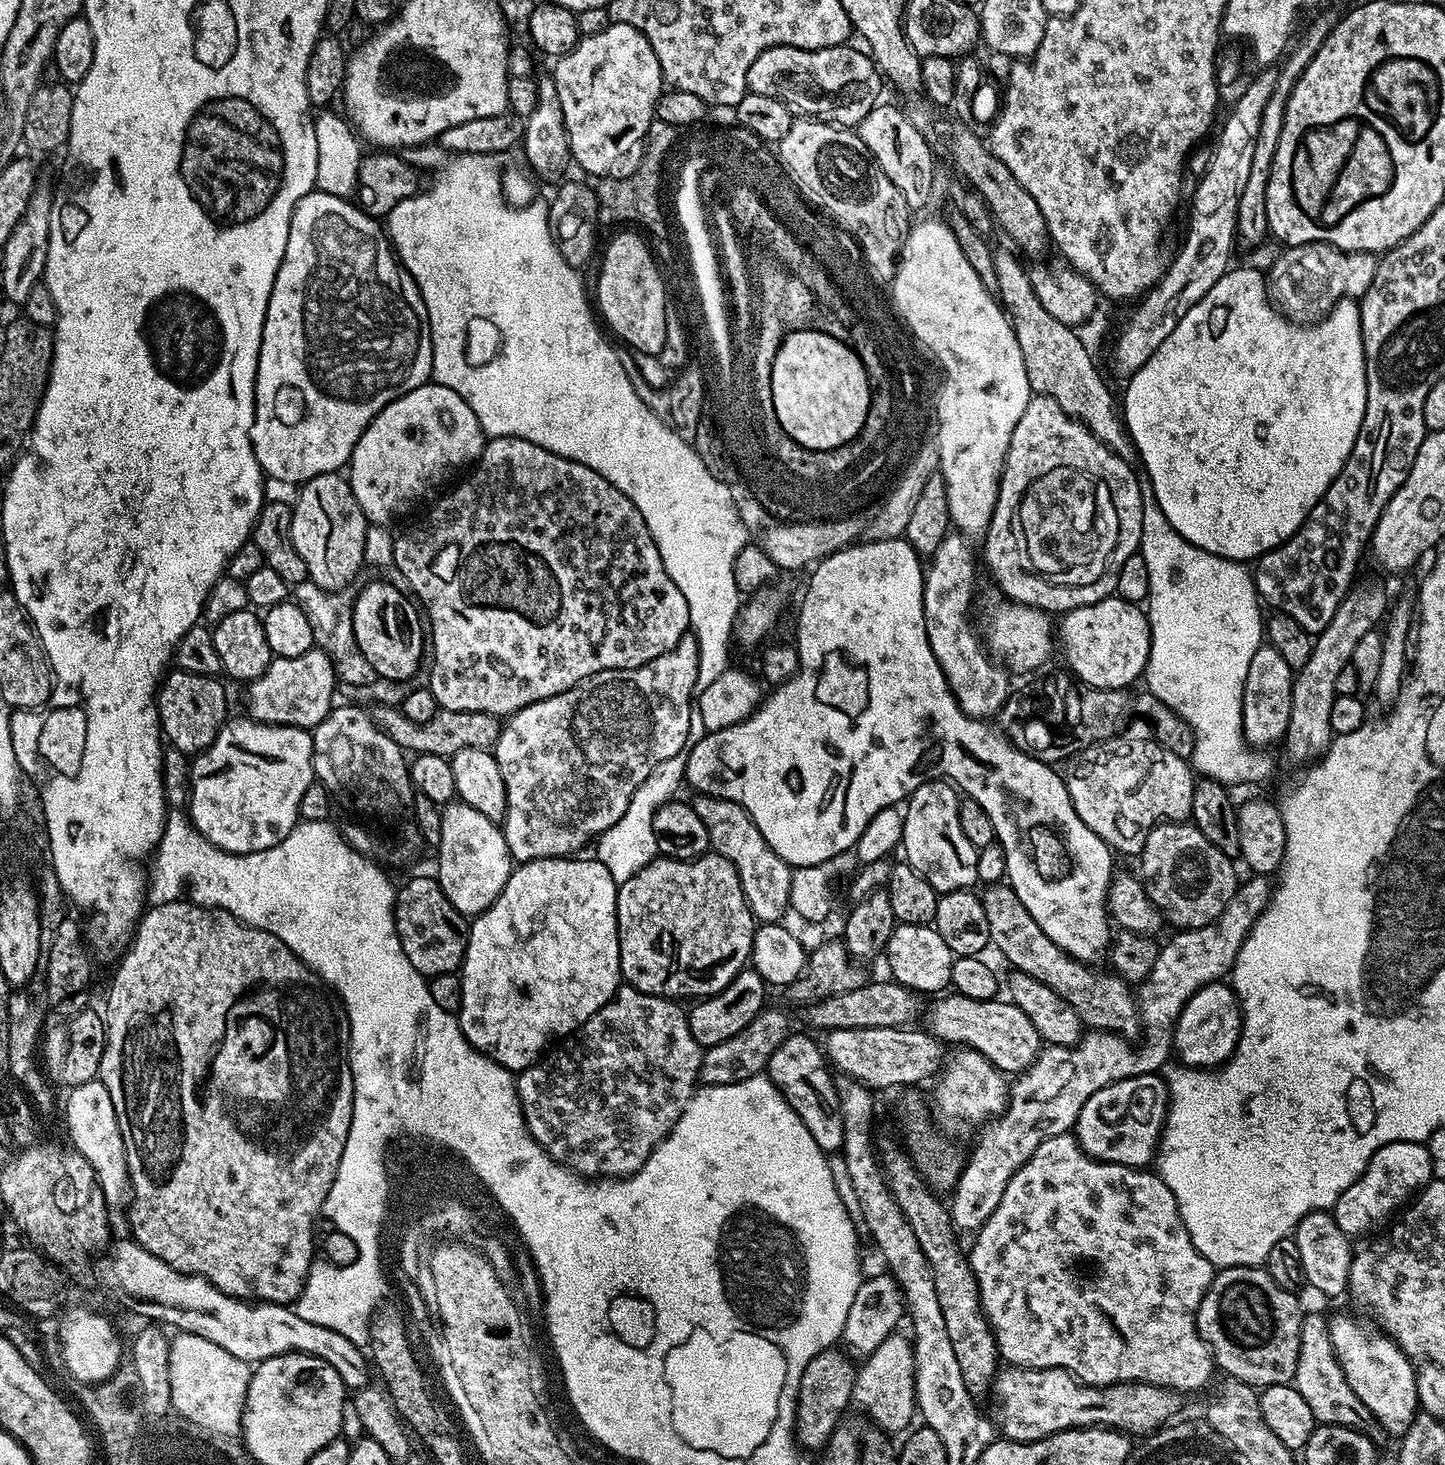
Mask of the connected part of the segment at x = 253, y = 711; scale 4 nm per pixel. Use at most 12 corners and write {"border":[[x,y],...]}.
{"border":[[314,646],[275,657],[247,688],[247,715],[311,730],[338,681]]}

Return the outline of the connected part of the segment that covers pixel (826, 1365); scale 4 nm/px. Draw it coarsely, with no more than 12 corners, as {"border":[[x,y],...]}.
{"border":[[839,1347],[802,1370],[796,1443],[823,1449],[852,1404],[857,1369]]}

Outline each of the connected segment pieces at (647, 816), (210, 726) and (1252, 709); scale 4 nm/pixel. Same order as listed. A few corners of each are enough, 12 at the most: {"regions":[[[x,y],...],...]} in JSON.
{"regions":[[[687,751],[658,762],[595,841],[617,885],[657,859],[654,814],[685,787]],[[172,670],[155,695],[163,739],[189,758],[229,719],[216,676]],[[1262,646],[1246,670],[1242,718],[1253,746],[1283,741],[1294,669]]]}

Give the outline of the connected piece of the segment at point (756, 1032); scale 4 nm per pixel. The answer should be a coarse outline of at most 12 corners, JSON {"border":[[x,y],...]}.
{"border":[[765,1007],[734,1038],[703,1049],[699,1083],[746,1082],[789,1035]]}

